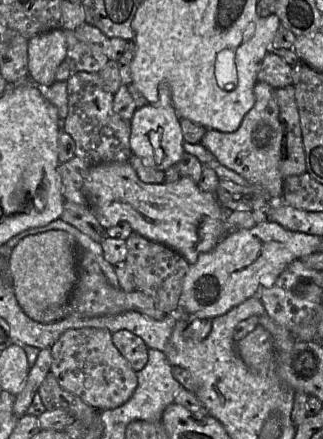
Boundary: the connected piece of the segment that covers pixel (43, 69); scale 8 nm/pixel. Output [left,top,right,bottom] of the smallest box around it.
[28,28,66,87]

